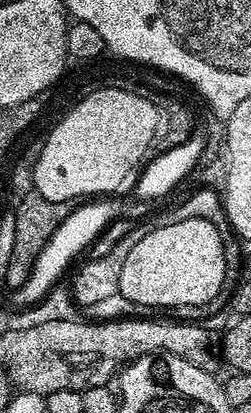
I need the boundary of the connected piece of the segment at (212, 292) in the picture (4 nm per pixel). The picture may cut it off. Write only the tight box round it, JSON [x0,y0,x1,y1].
[119,218,227,308]

